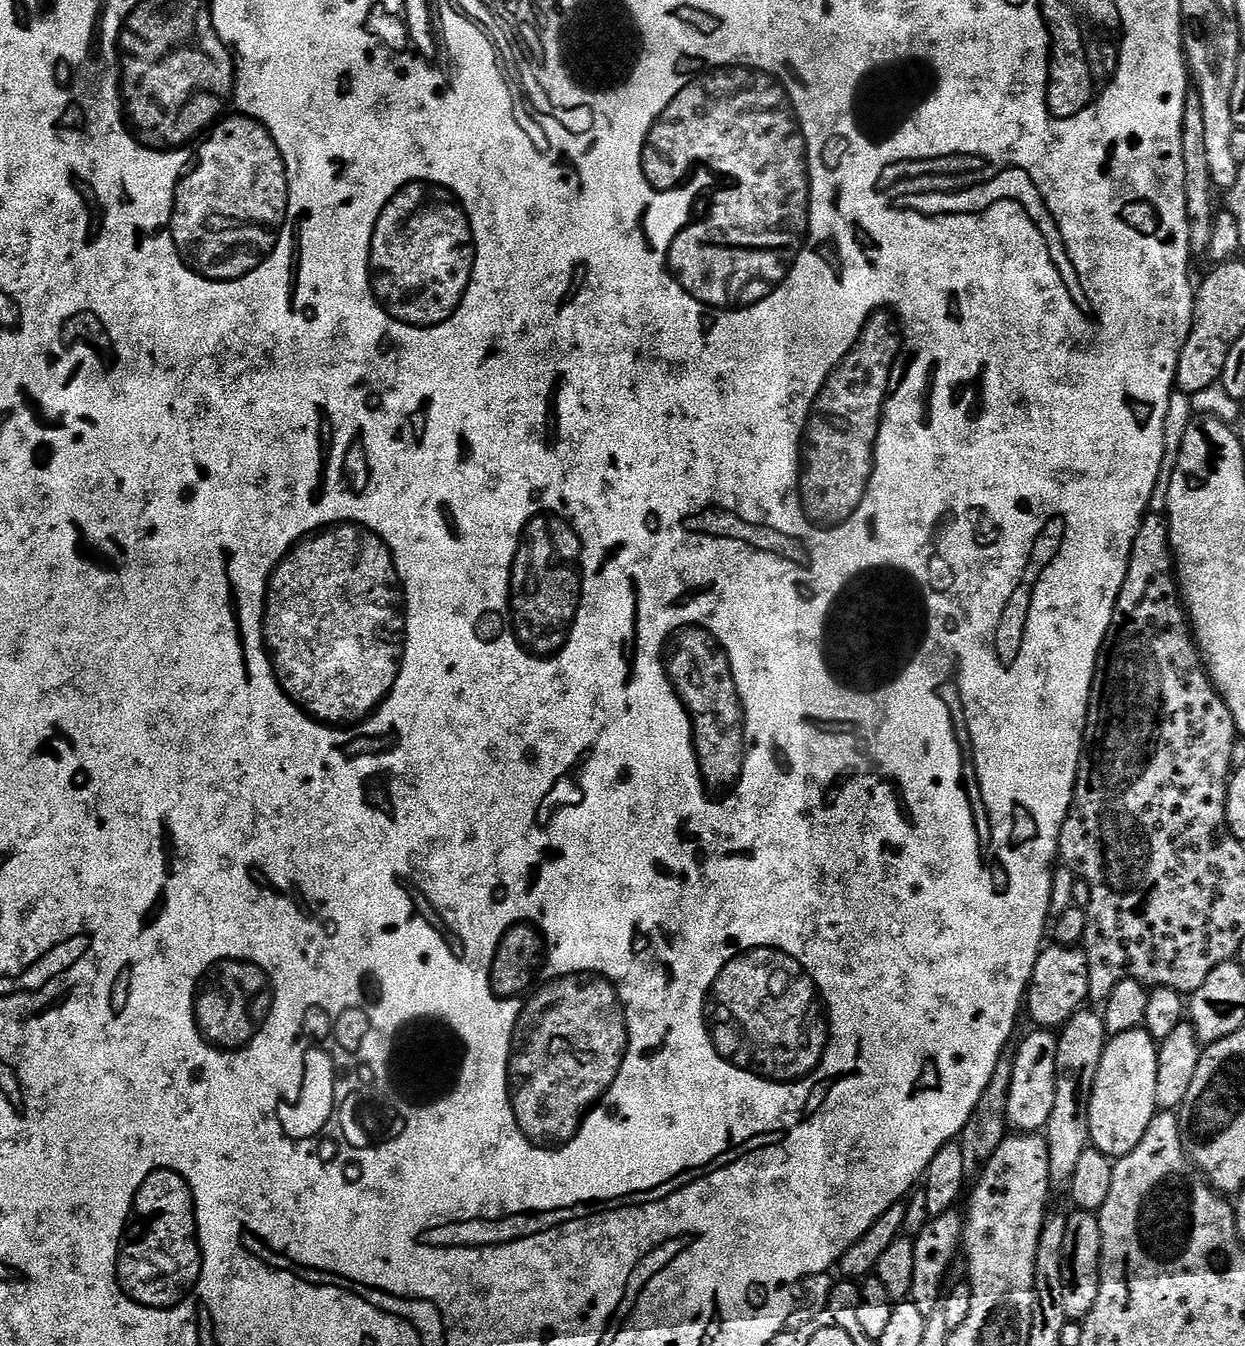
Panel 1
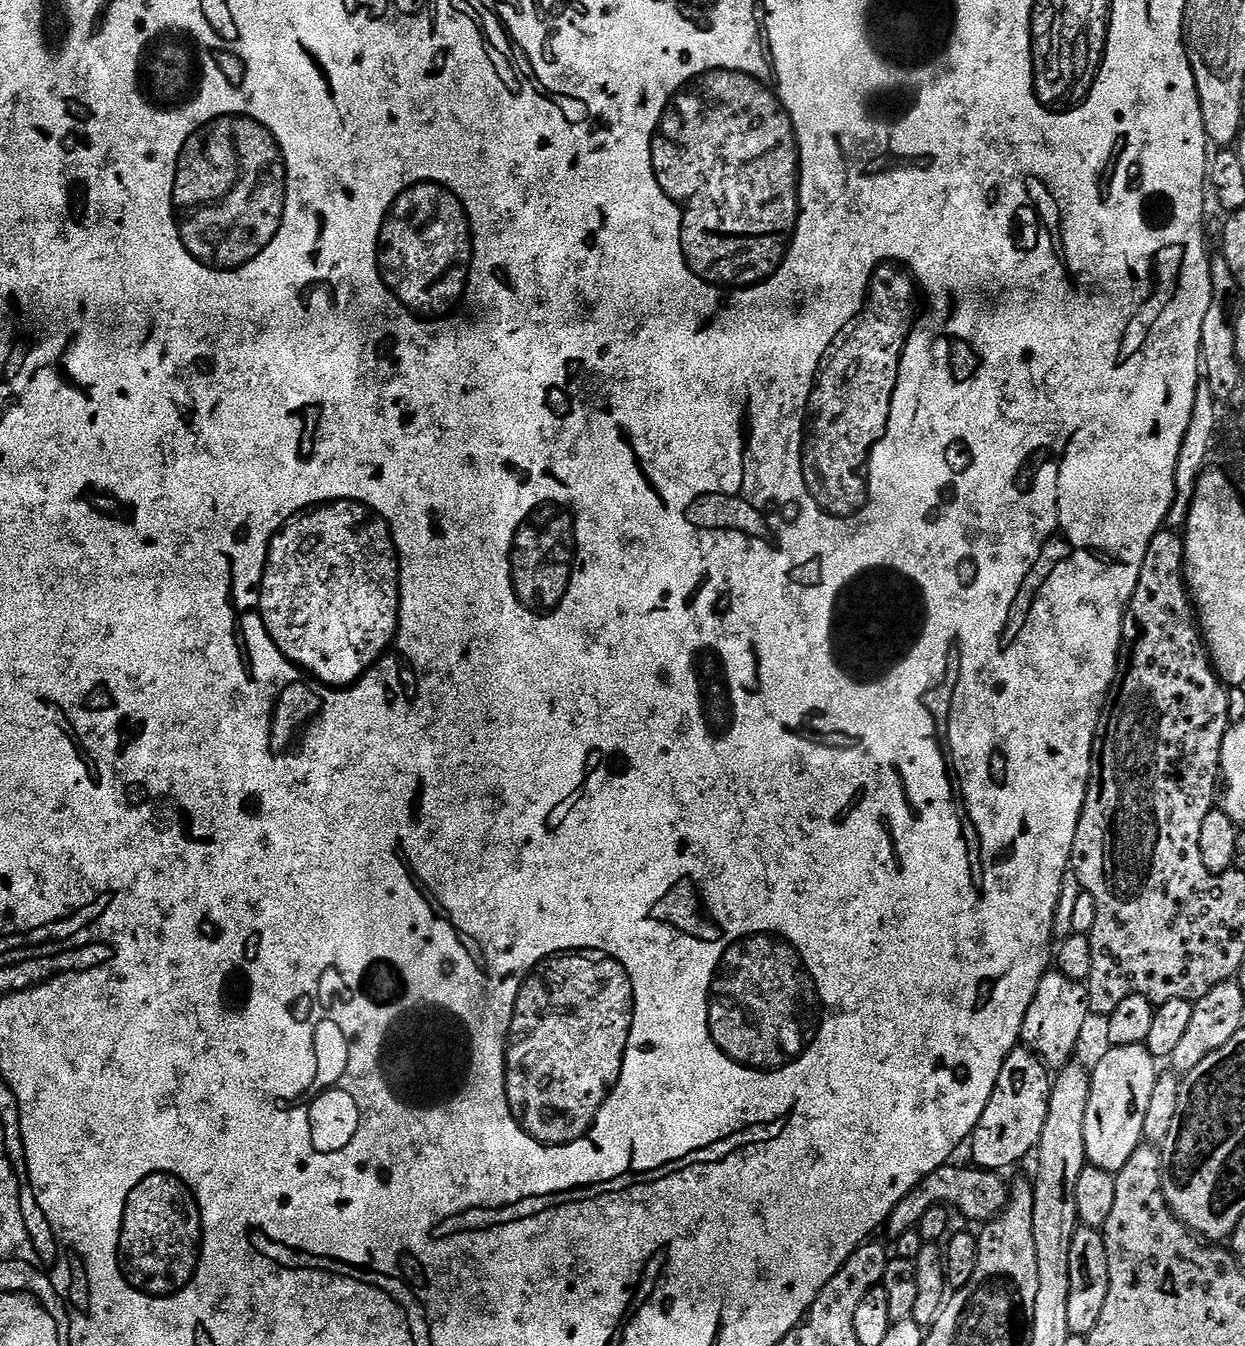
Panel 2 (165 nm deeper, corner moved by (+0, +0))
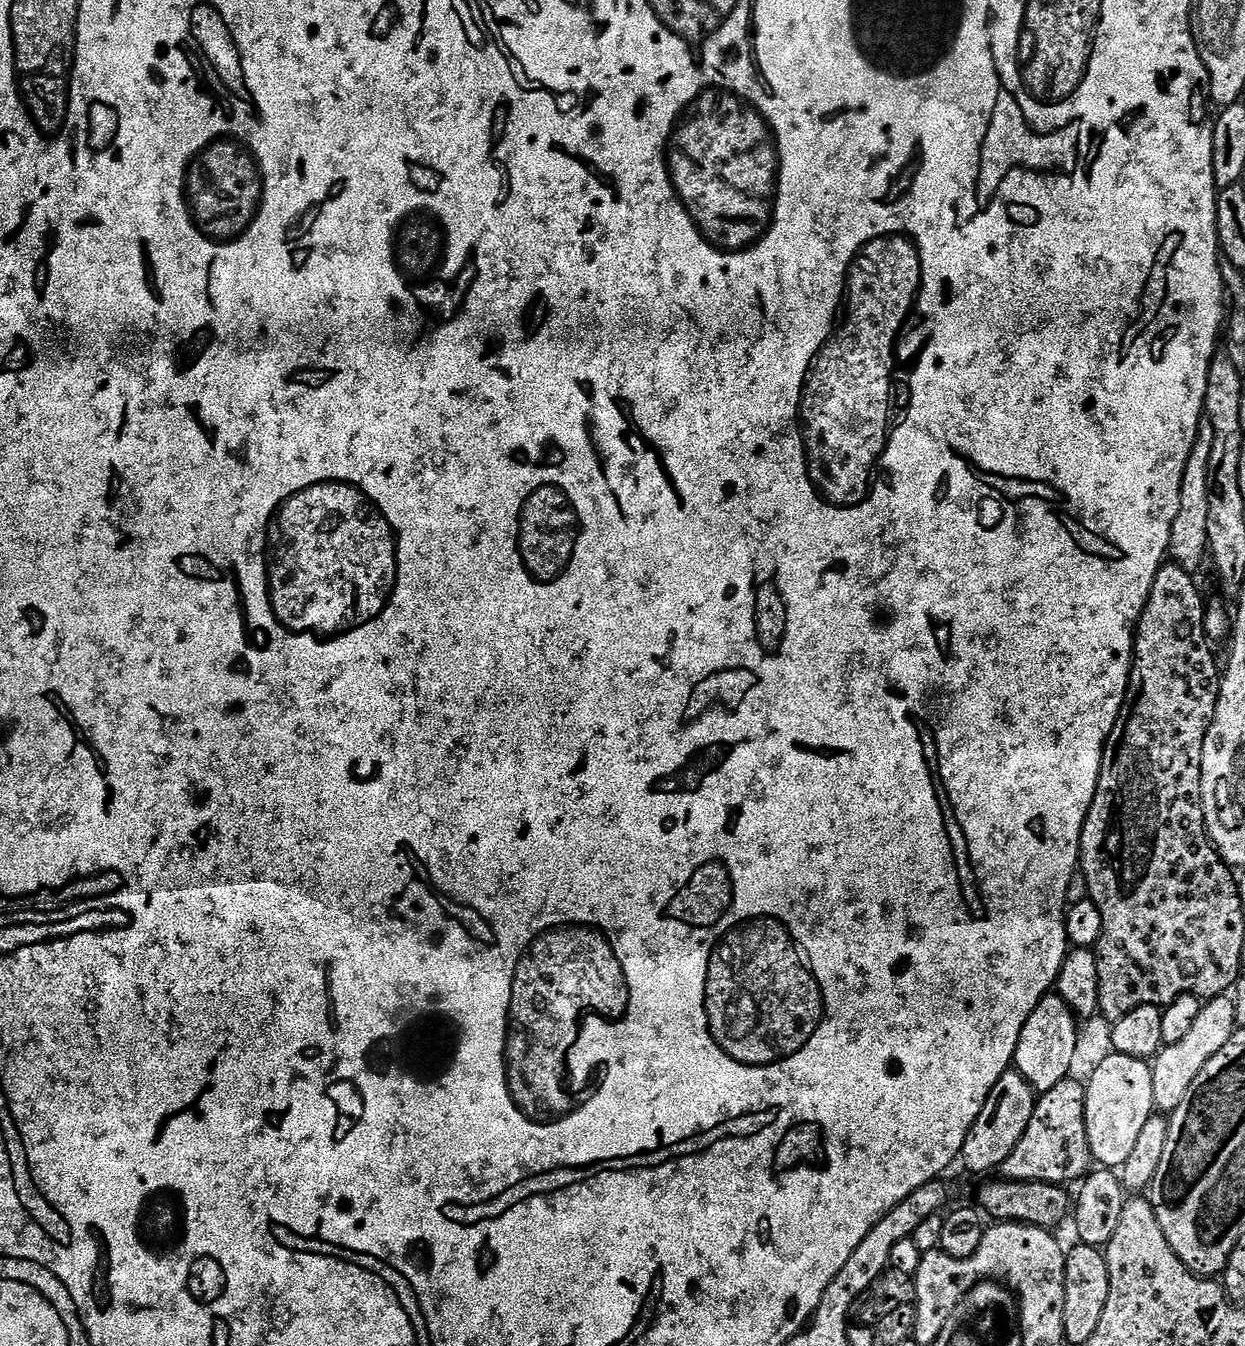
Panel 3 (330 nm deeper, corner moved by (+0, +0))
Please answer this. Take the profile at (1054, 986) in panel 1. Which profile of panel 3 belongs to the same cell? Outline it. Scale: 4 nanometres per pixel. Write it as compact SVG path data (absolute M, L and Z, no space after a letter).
M1046 995L1042 1002L1038 1002L1038 1006L1034 1006L1034 1014L1030 1014L1030 1018L1026 1018L1026 1026L1022 1026L1014 1061L1015 1071L1020 1072L1022 1078L1026 1078L1033 1092L1049 1092L1054 1090L1054 1086L1058 1086L1058 1082L1068 1079L1077 1031L1078 1017L1060 996Z

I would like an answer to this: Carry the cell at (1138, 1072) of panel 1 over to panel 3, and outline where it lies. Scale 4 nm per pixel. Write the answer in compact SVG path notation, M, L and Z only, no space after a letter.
M1112 1054L1101 1062L1090 1078L1084 1093L1086 1134L1090 1142L1092 1159L1105 1169L1116 1170L1124 1165L1134 1151L1134 1142L1142 1126L1153 1116L1154 1082L1149 1061Z

